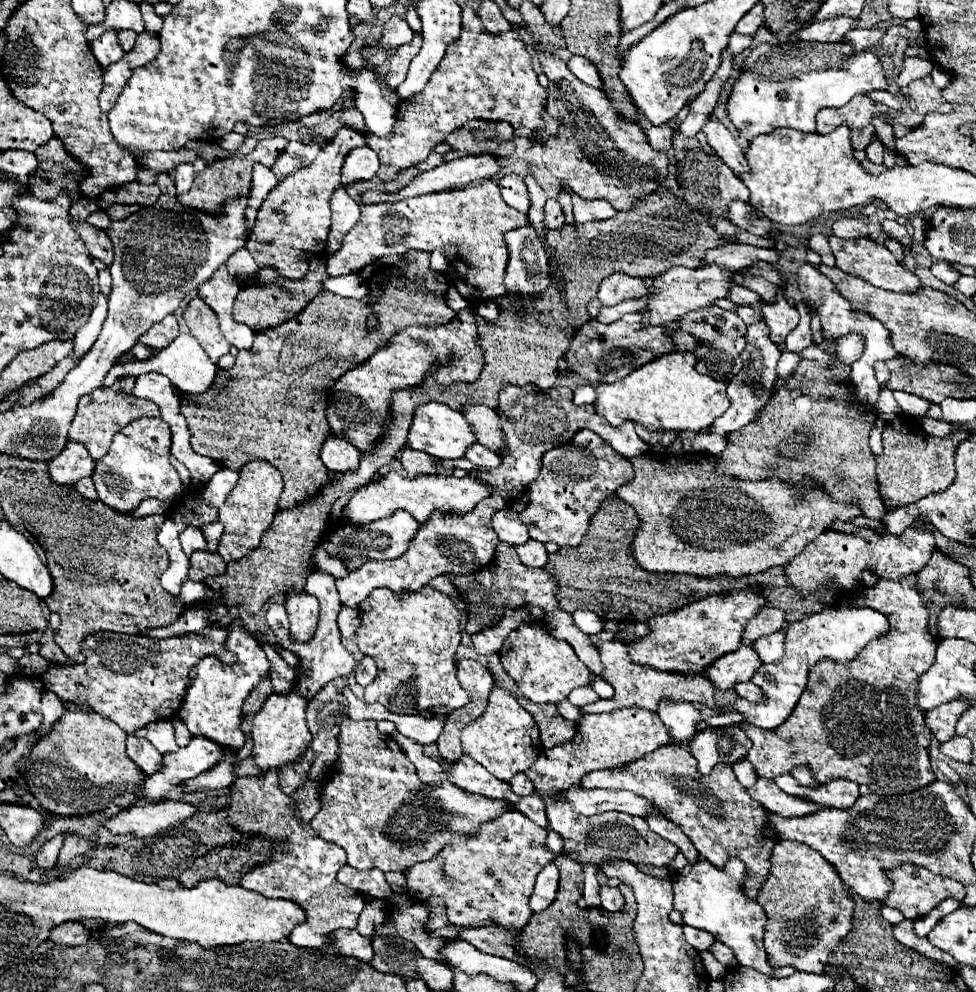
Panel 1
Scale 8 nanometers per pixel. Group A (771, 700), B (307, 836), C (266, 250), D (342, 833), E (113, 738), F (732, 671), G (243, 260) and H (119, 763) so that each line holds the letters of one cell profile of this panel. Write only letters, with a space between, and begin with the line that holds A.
A
B
C
D
E H
F
G

